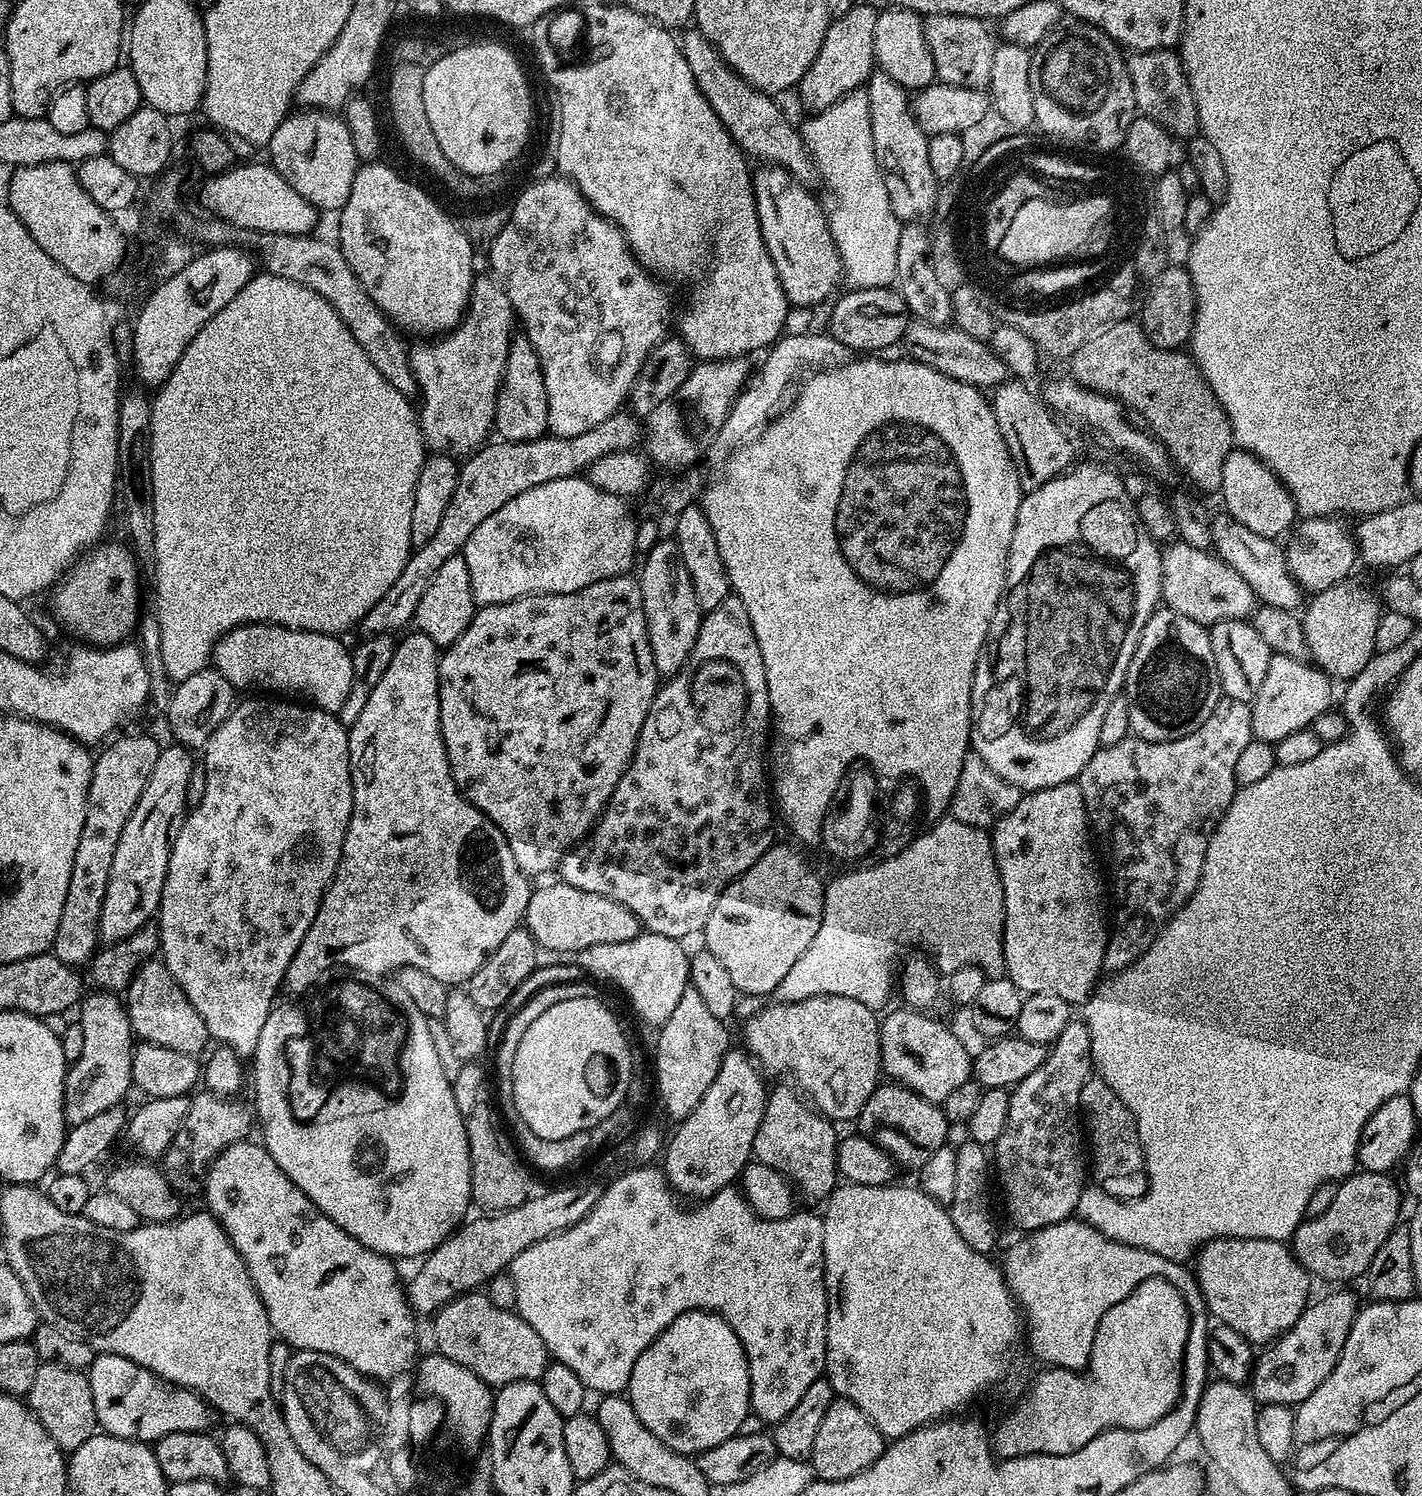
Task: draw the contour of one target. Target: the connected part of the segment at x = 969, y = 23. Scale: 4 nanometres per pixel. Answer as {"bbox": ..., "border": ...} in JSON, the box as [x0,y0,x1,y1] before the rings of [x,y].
{"bbox":[924,12,997,89],"border":[[[941,12],[924,20],[926,46],[930,46],[930,54],[936,63],[939,83],[951,84],[953,88],[987,89],[997,41],[992,40],[992,32],[984,24],[987,23],[978,16]]]}

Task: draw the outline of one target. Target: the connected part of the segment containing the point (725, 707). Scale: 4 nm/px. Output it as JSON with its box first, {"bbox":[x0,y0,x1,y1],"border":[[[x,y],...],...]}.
{"bbox":[558,594,774,941],"border":[[[729,594],[719,606],[707,613],[700,621],[700,634],[696,639],[694,650],[688,660],[675,676],[665,679],[659,685],[656,697],[652,700],[652,709],[648,712],[646,722],[642,726],[640,741],[632,763],[622,774],[614,794],[608,800],[603,814],[596,821],[595,828],[562,858],[558,869],[559,879],[563,883],[574,886],[590,894],[602,894],[606,898],[614,898],[614,902],[622,902],[626,910],[630,910],[639,918],[641,925],[654,934],[662,934],[671,940],[683,941],[684,936],[703,933],[706,922],[710,918],[710,910],[714,910],[714,902],[724,893],[730,884],[736,881],[743,872],[750,870],[762,854],[772,847],[772,812],[774,816],[774,800],[770,795],[770,776],[766,771],[766,740],[764,735],[770,732],[772,707],[770,694],[766,686],[766,670],[762,662],[762,650],[758,650],[758,638],[754,638],[754,626],[750,626],[750,614],[746,614],[746,606],[734,594]]]}

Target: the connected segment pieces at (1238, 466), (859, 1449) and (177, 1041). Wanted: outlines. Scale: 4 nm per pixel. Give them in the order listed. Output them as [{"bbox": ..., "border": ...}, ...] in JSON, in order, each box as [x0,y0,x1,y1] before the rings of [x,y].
[{"bbox":[1218,450,1298,540],"border":[[[1243,450],[1226,454],[1218,496],[1224,499],[1223,511],[1227,515],[1242,522],[1246,530],[1254,530],[1254,534],[1262,534],[1271,540],[1280,538],[1280,535],[1283,537],[1298,520],[1296,504],[1286,486],[1257,456]]]},{"bbox":[810,1398,885,1480],"border":[[[836,1398],[830,1410],[826,1410],[822,1426],[818,1426],[810,1468],[821,1480],[845,1480],[871,1466],[883,1454],[885,1447],[885,1437],[880,1435],[870,1418],[848,1400]]]},{"bbox":[126,959,209,1056],"border":[[[150,959],[137,970],[126,989],[126,1007],[133,1033],[145,1044],[166,1046],[166,1050],[178,1050],[191,1056],[200,1051],[203,1053],[209,1047],[208,1027],[202,1014],[198,1014],[167,964],[159,959]]]}]

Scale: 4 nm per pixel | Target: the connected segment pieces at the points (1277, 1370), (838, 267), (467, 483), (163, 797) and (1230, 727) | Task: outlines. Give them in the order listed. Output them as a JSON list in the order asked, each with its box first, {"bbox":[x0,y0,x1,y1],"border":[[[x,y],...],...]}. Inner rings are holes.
[{"bbox":[1250,1292,1358,1406],"border":[[[1332,1292],[1329,1296],[1324,1296],[1321,1300],[1313,1299],[1305,1308],[1304,1313],[1294,1322],[1294,1326],[1289,1332],[1284,1333],[1275,1342],[1267,1345],[1263,1349],[1264,1357],[1257,1359],[1254,1364],[1254,1371],[1250,1377],[1250,1391],[1261,1405],[1265,1404],[1286,1404],[1289,1406],[1299,1406],[1303,1400],[1310,1398],[1322,1382],[1334,1370],[1342,1350],[1346,1346],[1346,1338],[1352,1329],[1352,1323],[1356,1321],[1358,1303],[1348,1292]]]},{"bbox":[754,170,844,308],"border":[[[768,170],[765,176],[754,180],[758,222],[766,250],[778,270],[782,290],[789,305],[808,308],[820,304],[839,284],[842,284],[844,267],[838,254],[838,246],[830,234],[825,205],[816,201],[807,183],[801,182],[789,172]]]},{"bbox":[362,410,642,636],"border":[[[621,410],[606,418],[606,422],[598,422],[594,430],[586,430],[586,434],[574,434],[569,440],[545,434],[539,440],[530,442],[506,440],[495,442],[496,444],[485,443],[479,451],[459,465],[460,481],[442,514],[438,531],[430,537],[426,546],[415,549],[409,555],[398,582],[394,582],[394,586],[390,586],[390,590],[386,590],[380,601],[365,614],[362,621],[365,633],[368,636],[382,636],[407,629],[415,621],[418,602],[422,594],[426,594],[426,586],[430,586],[442,562],[450,562],[450,558],[461,555],[467,539],[478,530],[478,526],[481,526],[486,518],[498,514],[498,510],[502,510],[502,506],[506,506],[510,498],[518,498],[518,494],[534,486],[542,486],[558,478],[581,475],[591,464],[598,462],[598,458],[606,458],[606,454],[633,451],[637,447],[636,443],[639,440],[641,443],[642,440],[639,423],[641,424],[641,421],[631,411]]]},{"bbox":[99,742,194,945],"border":[[[175,742],[161,747],[158,762],[154,762],[154,770],[150,770],[150,778],[146,778],[146,790],[142,790],[142,798],[138,798],[138,806],[126,818],[126,826],[122,826],[122,838],[118,838],[118,846],[114,850],[114,862],[110,862],[110,878],[106,882],[106,890],[102,898],[100,911],[99,939],[105,945],[120,944],[128,940],[143,926],[149,923],[160,911],[160,899],[168,873],[168,863],[172,853],[172,841],[184,824],[186,815],[186,786],[190,779],[194,759],[187,747]]]},{"bbox":[1078,698,1253,974],"border":[[[1222,698],[1214,706],[1214,714],[1210,714],[1210,718],[1206,718],[1206,722],[1202,722],[1202,726],[1198,726],[1198,730],[1194,730],[1177,740],[1167,740],[1166,742],[1140,740],[1137,736],[1129,734],[1120,742],[1114,742],[1113,745],[1097,748],[1096,752],[1090,758],[1090,762],[1086,762],[1086,766],[1080,771],[1078,783],[1082,790],[1084,809],[1088,815],[1088,827],[1091,835],[1094,837],[1095,843],[1098,845],[1099,855],[1101,852],[1104,855],[1105,862],[1108,863],[1108,872],[1112,875],[1112,888],[1110,884],[1110,892],[1111,895],[1112,892],[1116,895],[1116,920],[1114,916],[1114,923],[1110,928],[1108,945],[1106,946],[1106,954],[1104,955],[1103,971],[1105,973],[1115,974],[1121,972],[1121,970],[1128,968],[1133,962],[1138,960],[1143,952],[1148,951],[1148,948],[1152,945],[1152,939],[1156,937],[1156,933],[1168,923],[1173,914],[1183,908],[1186,901],[1194,894],[1194,890],[1200,881],[1202,866],[1206,858],[1208,837],[1214,834],[1214,830],[1220,824],[1220,819],[1226,814],[1230,802],[1236,797],[1238,791],[1238,785],[1234,778],[1234,765],[1238,762],[1238,754],[1242,754],[1244,747],[1253,738],[1251,703],[1246,700]]]}]

